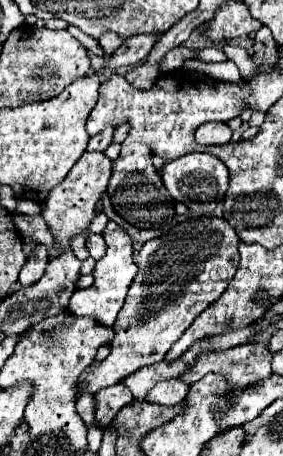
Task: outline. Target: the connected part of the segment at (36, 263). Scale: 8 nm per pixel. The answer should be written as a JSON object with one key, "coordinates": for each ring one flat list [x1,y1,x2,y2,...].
{"coordinates":[[39,245,39,247,33,251,31,259,27,259,27,263,23,265,21,275,19,275,19,283,21,283,23,287,29,287,29,285,37,283,37,281,43,277,43,273,45,273,47,259,49,259,49,255,47,255,45,245]]}

